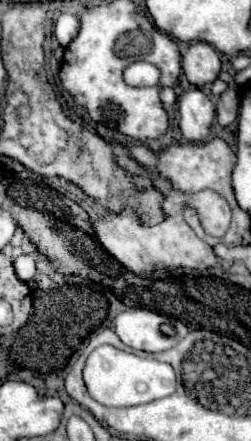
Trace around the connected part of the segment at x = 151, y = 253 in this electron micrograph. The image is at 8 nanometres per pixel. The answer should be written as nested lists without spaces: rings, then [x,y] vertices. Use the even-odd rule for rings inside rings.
[[[170,188],[168,192],[164,192],[164,202],[162,202],[162,212],[166,218],[154,226],[142,224],[140,214],[128,204],[124,204],[120,212],[106,212],[100,218],[90,218],[92,228],[96,232],[96,238],[98,238],[98,244],[116,262],[120,262],[126,270],[130,270],[132,274],[138,274],[138,276],[146,276],[146,278],[160,276],[160,274],[156,274],[158,268],[208,270],[208,268],[216,266],[218,258],[216,258],[212,246],[208,246],[202,238],[198,238],[196,232],[186,224],[186,220],[180,218],[180,208],[184,206],[186,198],[192,198],[192,196],[218,198],[218,194],[212,190],[202,190],[198,194],[192,194],[192,192],[180,192],[176,188]]]

